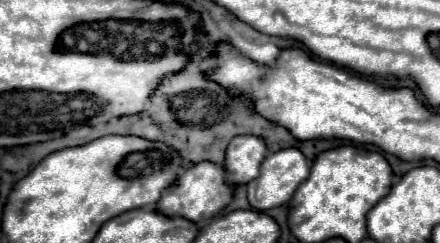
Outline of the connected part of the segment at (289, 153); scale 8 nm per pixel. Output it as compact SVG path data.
M284 148L268 154L260 166L260 176L248 184L248 202L252 208L264 212L286 204L300 182L308 178L312 160L298 148Z

